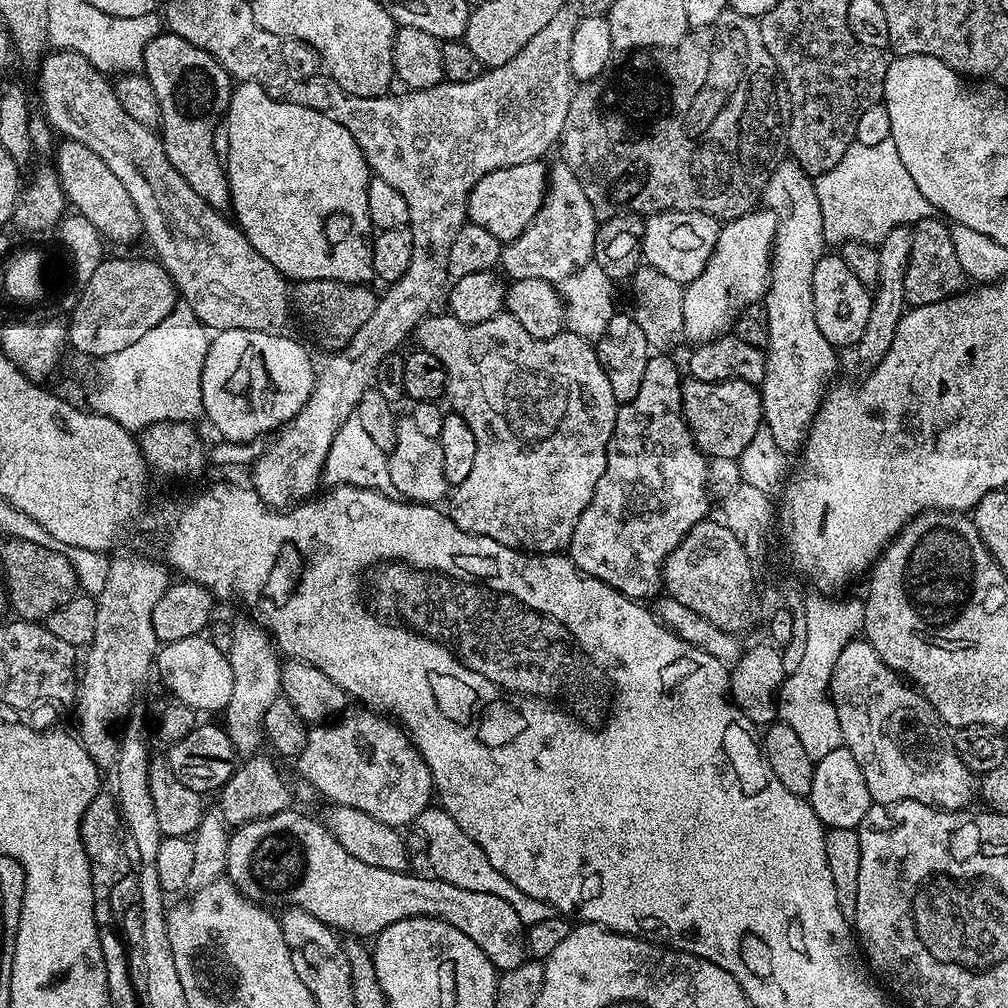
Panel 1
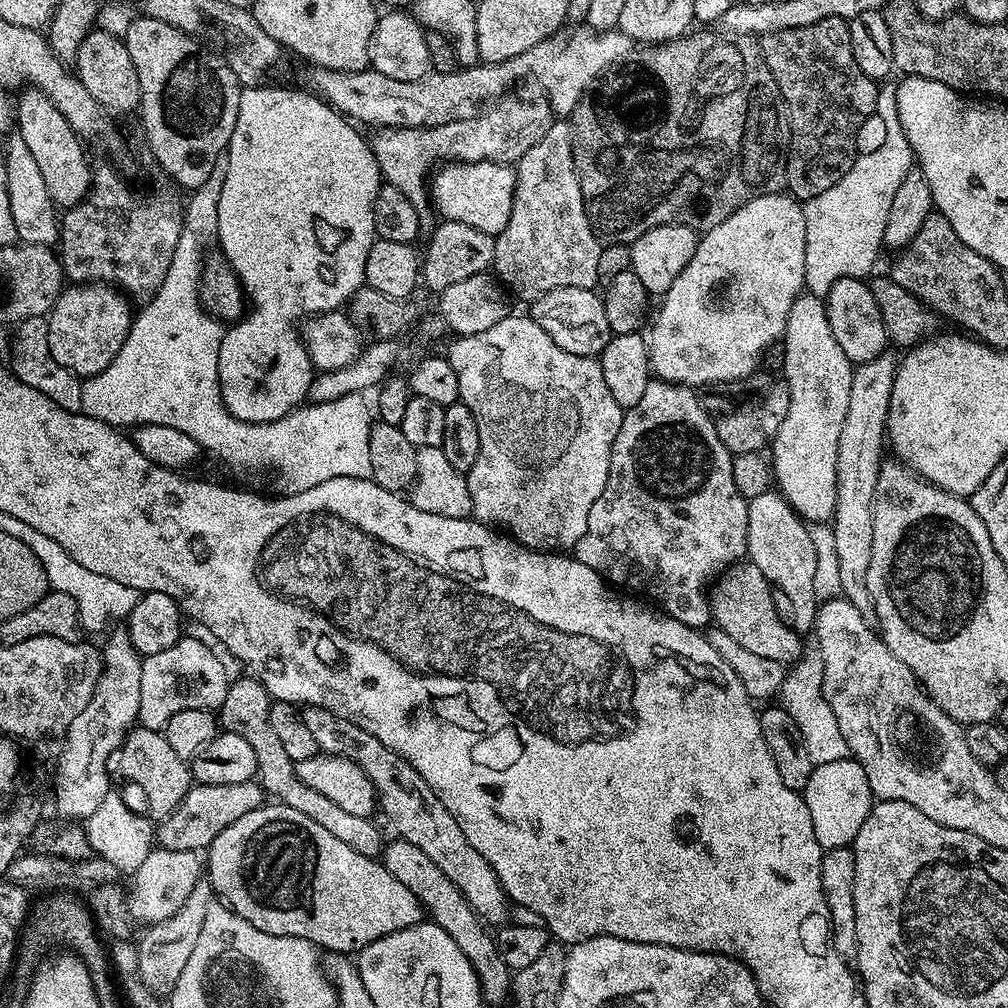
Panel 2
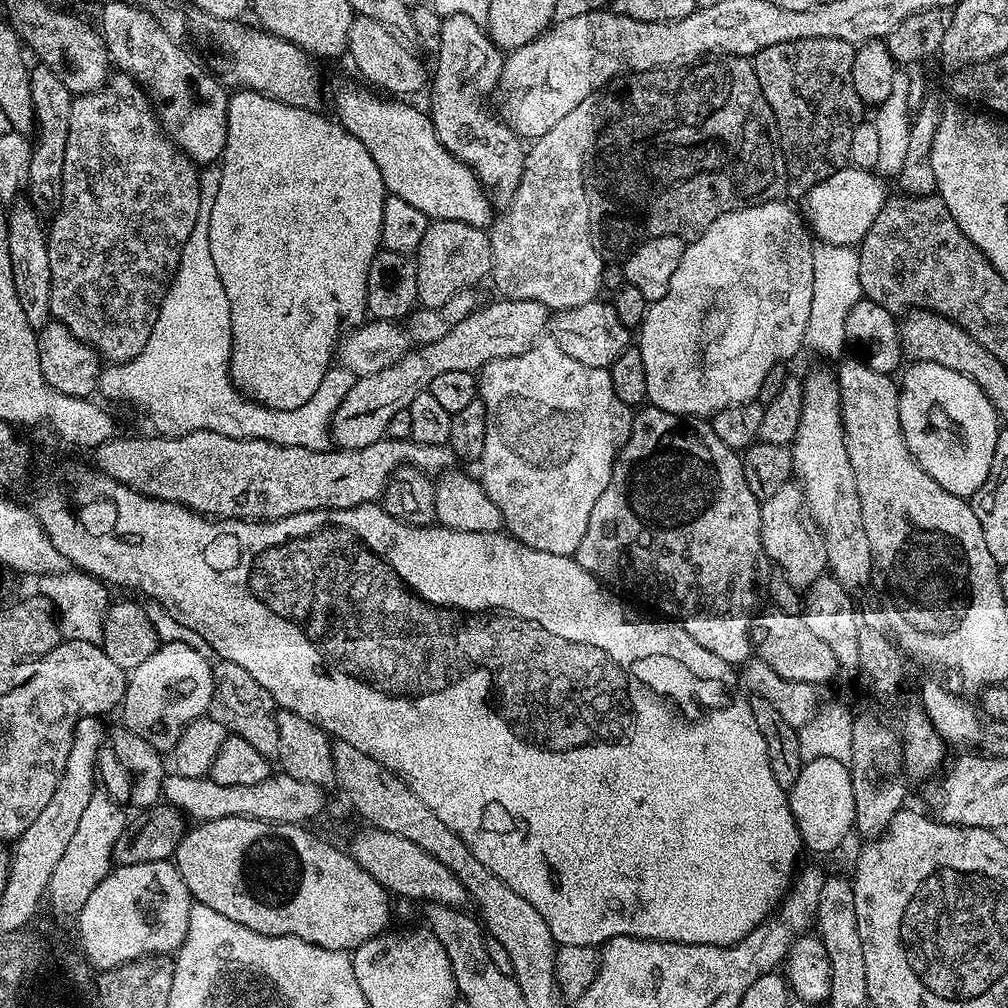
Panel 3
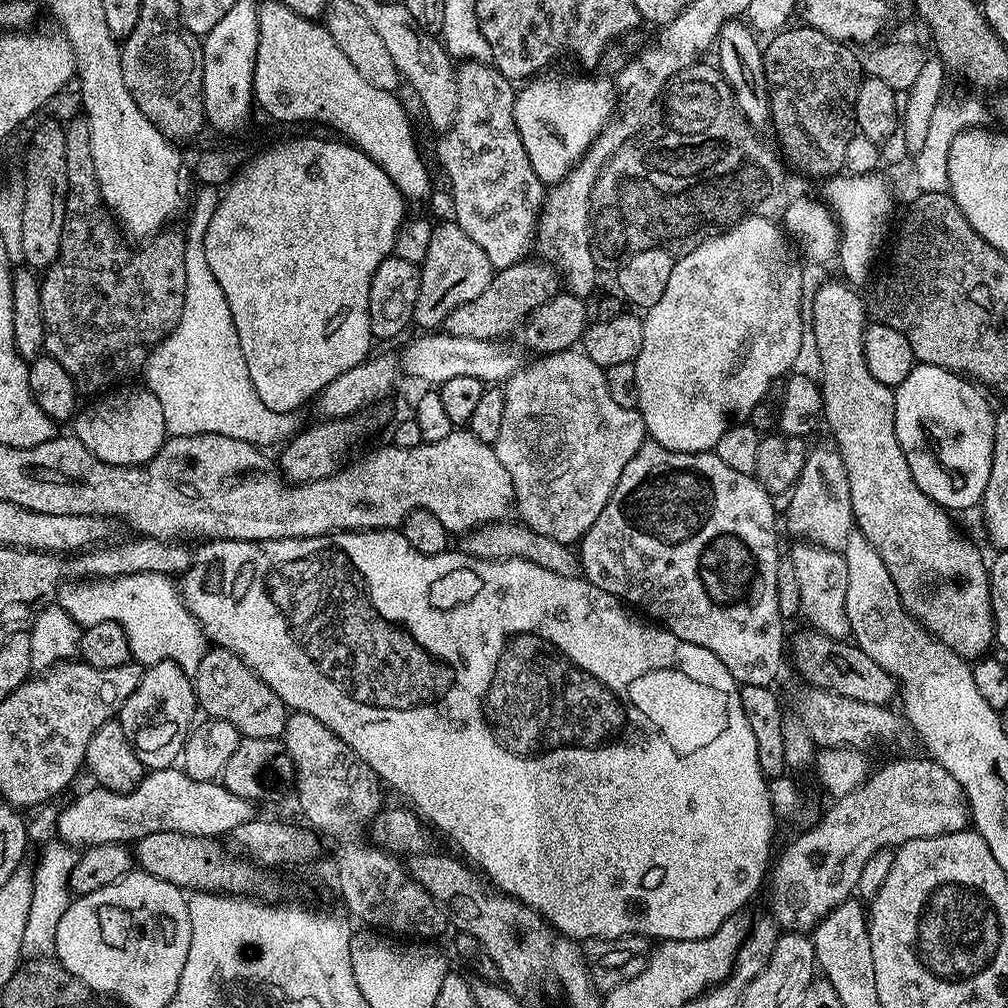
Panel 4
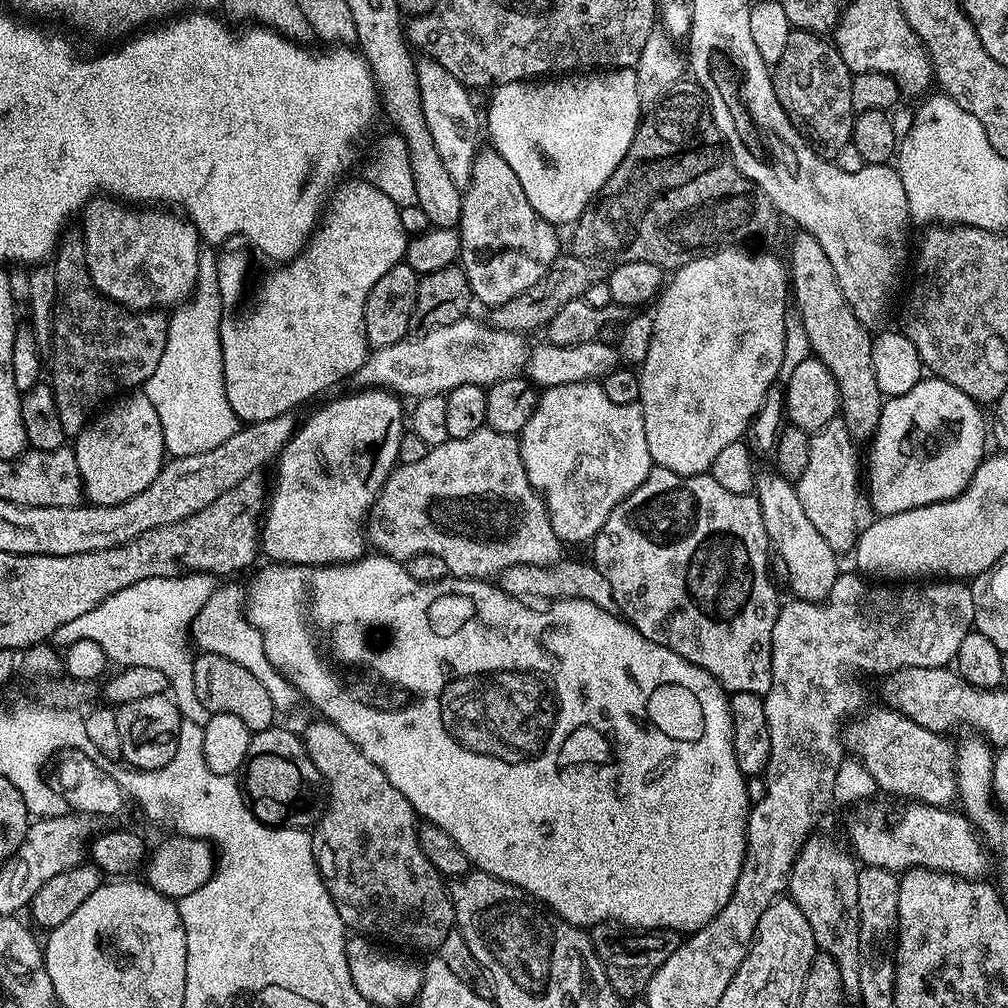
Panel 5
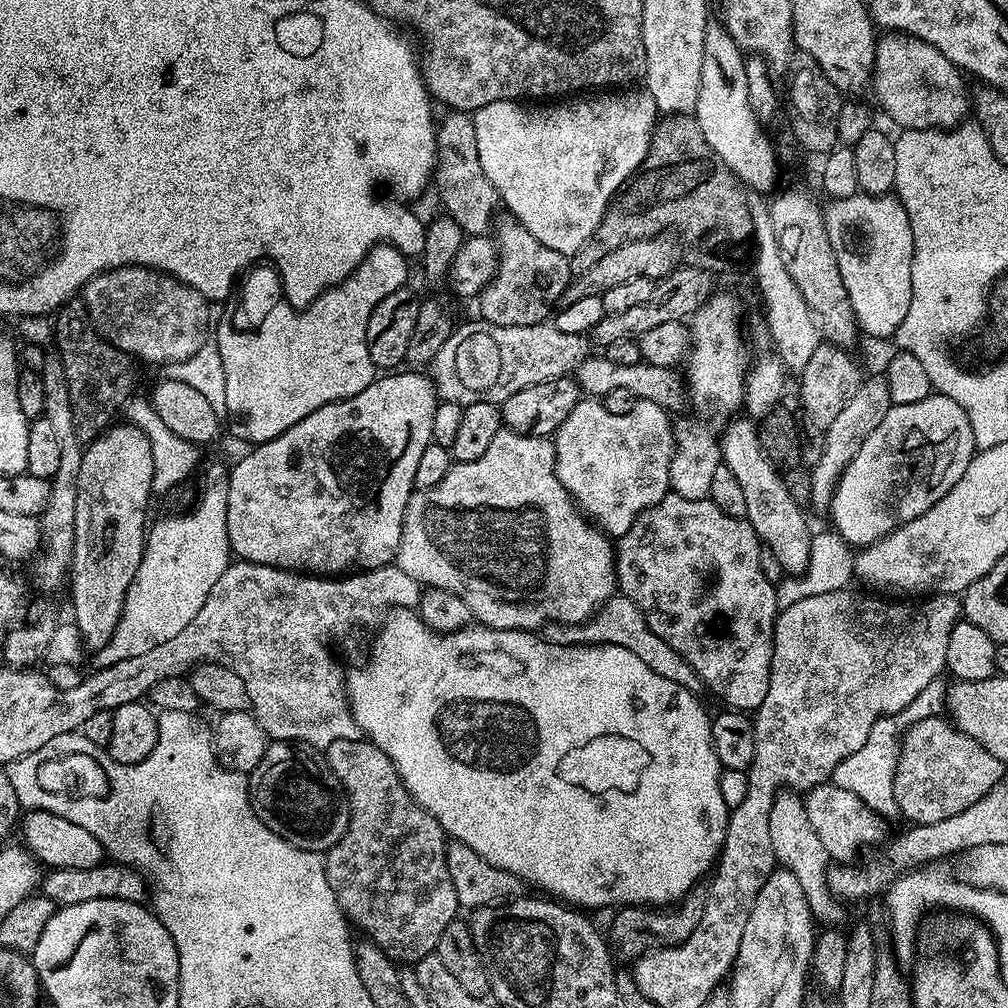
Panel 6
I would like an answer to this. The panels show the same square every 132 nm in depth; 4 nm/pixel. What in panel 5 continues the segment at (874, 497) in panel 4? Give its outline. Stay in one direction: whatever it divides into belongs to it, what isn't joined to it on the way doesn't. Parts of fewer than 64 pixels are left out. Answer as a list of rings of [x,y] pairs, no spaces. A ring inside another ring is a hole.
[[[803,230],[793,231],[792,245],[786,255],[786,267],[790,273],[790,292],[794,297],[794,308],[800,311],[800,324],[808,339],[811,355],[834,374],[834,382],[840,391],[839,415],[858,442],[871,441],[884,409],[885,397],[878,390],[874,379],[874,358],[872,357],[873,333],[854,318],[850,302],[842,295],[842,286],[834,278],[834,266],[826,258],[818,238]]]

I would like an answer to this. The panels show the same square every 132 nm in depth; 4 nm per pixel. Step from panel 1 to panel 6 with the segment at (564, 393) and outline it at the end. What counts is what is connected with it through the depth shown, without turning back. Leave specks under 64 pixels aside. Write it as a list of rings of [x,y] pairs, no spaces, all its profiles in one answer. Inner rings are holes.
[[[582,398],[578,402],[578,406],[574,406],[574,410],[570,410],[570,414],[566,417],[566,422],[562,422],[562,426],[554,433],[554,443],[556,446],[556,476],[562,482],[562,486],[566,486],[566,490],[576,502],[576,507],[596,525],[597,528],[603,530],[609,537],[619,538],[626,534],[626,530],[630,530],[630,526],[638,518],[640,512],[644,512],[650,506],[654,506],[658,502],[662,502],[662,498],[667,496],[670,491],[668,479],[670,478],[670,462],[674,451],[674,424],[670,419],[669,413],[663,408],[659,408],[654,402],[649,400],[637,400],[634,410],[630,410],[630,414],[610,414],[610,410],[606,410],[606,406],[596,398]]]

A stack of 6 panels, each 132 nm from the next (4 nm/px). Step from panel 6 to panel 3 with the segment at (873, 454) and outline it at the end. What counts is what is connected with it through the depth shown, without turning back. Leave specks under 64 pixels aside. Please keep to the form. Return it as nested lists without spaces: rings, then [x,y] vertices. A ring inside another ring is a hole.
[[[938,362],[913,363],[912,369],[899,381],[900,421],[906,438],[906,446],[910,446],[910,454],[926,470],[926,474],[936,477],[938,486],[950,490],[950,494],[970,498],[988,480],[990,462],[994,454],[996,437],[1002,431],[1000,418],[997,416],[990,398],[982,394],[982,390],[966,374],[958,374],[958,370],[946,370],[946,366],[938,366]]]

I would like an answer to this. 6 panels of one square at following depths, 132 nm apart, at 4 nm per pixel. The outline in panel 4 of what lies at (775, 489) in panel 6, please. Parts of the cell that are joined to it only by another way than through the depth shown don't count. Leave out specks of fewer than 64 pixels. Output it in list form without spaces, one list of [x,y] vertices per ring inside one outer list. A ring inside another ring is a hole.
[[[796,542],[792,548],[792,576],[796,579],[796,592],[800,595],[800,608],[815,631],[829,636],[831,640],[847,641],[850,636],[850,618],[846,618],[846,562],[835,548],[824,548],[821,544]]]

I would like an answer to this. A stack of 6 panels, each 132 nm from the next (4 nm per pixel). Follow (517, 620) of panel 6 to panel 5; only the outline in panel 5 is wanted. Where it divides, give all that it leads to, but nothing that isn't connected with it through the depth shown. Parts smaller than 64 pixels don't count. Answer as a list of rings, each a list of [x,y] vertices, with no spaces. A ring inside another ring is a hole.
[[[487,426],[470,438],[448,439],[429,448],[419,462],[397,463],[368,513],[366,536],[377,553],[392,560],[407,562],[429,552],[446,562],[453,577],[465,580],[491,581],[510,566],[551,566],[562,556],[562,541],[554,532],[544,497],[526,476],[519,439]]]

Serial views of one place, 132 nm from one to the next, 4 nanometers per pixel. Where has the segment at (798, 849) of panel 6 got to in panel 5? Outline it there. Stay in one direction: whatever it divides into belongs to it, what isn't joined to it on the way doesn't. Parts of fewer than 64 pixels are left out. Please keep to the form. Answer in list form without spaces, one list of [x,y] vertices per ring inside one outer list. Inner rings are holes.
[[[813,834],[800,847],[799,854],[792,867],[788,879],[787,891],[802,914],[806,914],[806,922],[810,922],[810,930],[814,934],[814,942],[819,951],[830,954],[834,962],[838,962],[838,970],[842,973],[842,986],[849,997],[860,995],[860,919],[858,918],[858,874],[860,868],[857,861],[847,851],[843,852],[828,836]]]

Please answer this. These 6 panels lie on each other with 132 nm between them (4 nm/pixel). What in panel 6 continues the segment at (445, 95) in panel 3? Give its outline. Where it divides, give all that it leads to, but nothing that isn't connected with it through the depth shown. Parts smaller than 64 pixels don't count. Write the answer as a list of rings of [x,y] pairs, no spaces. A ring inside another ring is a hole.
[[[510,214],[502,216],[494,224],[500,265],[492,281],[479,294],[479,315],[498,326],[543,324],[553,315],[558,301],[568,289],[574,269],[569,257],[563,256],[558,250],[550,250],[550,246],[542,246],[542,242],[538,242],[538,238],[534,238],[534,234],[530,234],[530,230],[526,230],[526,226],[522,226]]]

